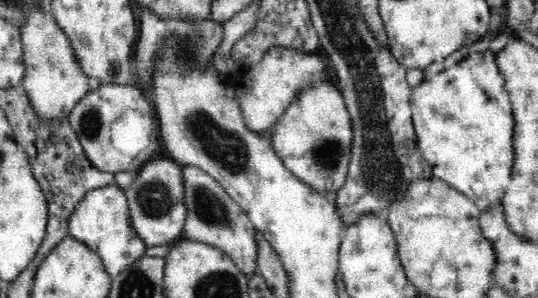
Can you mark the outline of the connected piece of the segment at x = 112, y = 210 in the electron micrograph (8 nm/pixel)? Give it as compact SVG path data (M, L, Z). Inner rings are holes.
M116 184L87 191L75 207L68 224L69 235L83 242L101 257L109 277L114 279L125 267L139 260L147 247L130 221L126 191Z

